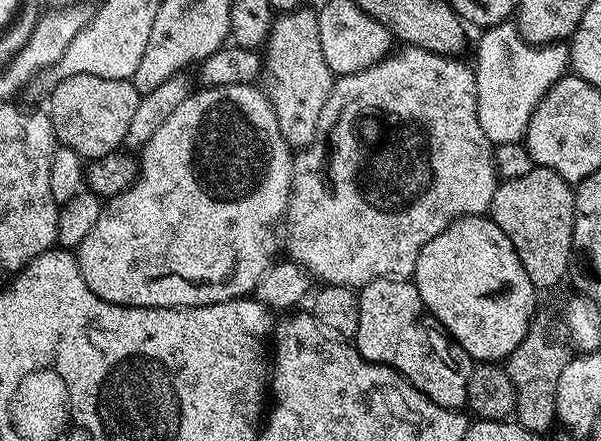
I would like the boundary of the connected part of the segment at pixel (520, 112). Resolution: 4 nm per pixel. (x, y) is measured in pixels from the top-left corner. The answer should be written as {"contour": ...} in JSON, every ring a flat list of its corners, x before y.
{"contour":[[513,22,487,27,478,39,478,67,473,68,476,81,476,113,484,137,491,145,520,143,525,140,528,121,536,105,556,80,567,74,570,49,565,42,549,45,525,43]]}

